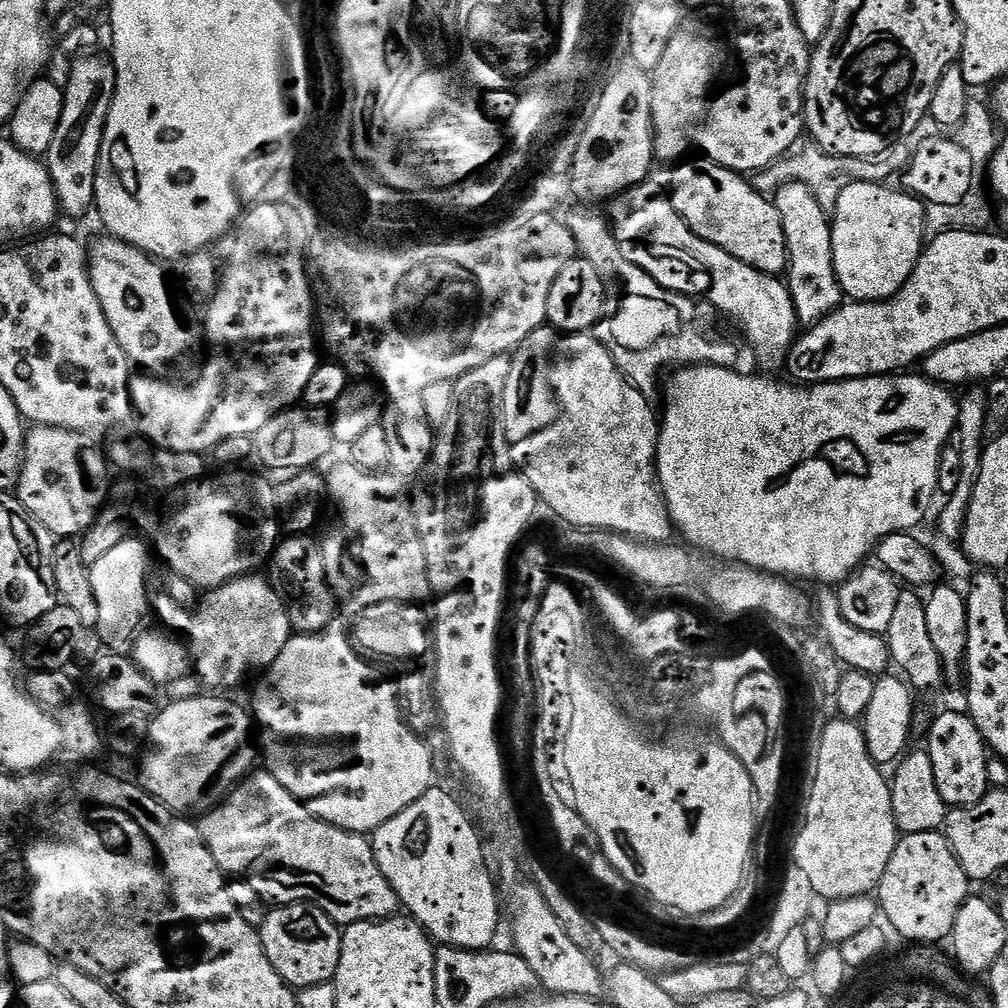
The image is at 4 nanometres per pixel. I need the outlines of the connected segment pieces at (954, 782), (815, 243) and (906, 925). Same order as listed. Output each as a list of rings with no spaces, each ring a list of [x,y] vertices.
[[[967,711],[942,713],[928,732],[926,751],[934,766],[934,782],[938,782],[938,794],[942,794],[942,802],[947,804],[949,809],[965,808],[974,806],[974,802],[982,802],[984,795],[990,791],[990,749]]]
[[[789,180],[777,188],[774,203],[782,218],[782,230],[788,243],[786,283],[792,291],[796,319],[801,325],[811,326],[840,307],[845,299],[834,270],[832,221],[829,213],[818,204],[810,186],[802,181]]]
[[[943,831],[938,832],[923,832],[922,834],[910,834],[909,836],[901,835],[896,842],[896,849],[890,858],[890,862],[886,866],[886,874],[882,874],[880,879],[880,887],[878,889],[878,908],[886,919],[892,923],[892,928],[900,936],[905,936],[908,942],[915,942],[917,945],[939,945],[944,940],[947,941],[952,934],[954,926],[954,918],[958,918],[958,910],[964,905],[965,900],[970,895],[970,881],[966,873],[962,870],[962,866],[958,862],[958,858],[952,852],[952,847],[948,844],[948,839],[945,838]]]

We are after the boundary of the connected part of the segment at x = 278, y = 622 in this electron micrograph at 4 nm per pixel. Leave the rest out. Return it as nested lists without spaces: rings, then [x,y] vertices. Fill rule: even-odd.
[[[260,574],[240,576],[236,580],[229,580],[221,588],[211,589],[208,596],[197,603],[192,614],[192,625],[186,633],[187,643],[190,645],[190,660],[194,665],[195,675],[201,685],[209,684],[209,689],[236,688],[244,684],[252,675],[263,674],[268,667],[282,654],[282,646],[294,634],[294,629],[286,606],[280,601],[280,595],[272,589],[271,583],[264,580]]]

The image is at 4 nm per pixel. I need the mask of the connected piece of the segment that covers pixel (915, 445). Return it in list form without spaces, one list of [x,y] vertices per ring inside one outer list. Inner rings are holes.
[[[699,363],[695,366],[684,366],[675,373],[672,380],[672,393],[668,396],[668,409],[662,412],[660,420],[660,441],[656,451],[656,475],[660,478],[660,491],[664,494],[664,503],[668,506],[668,517],[671,518],[675,531],[685,536],[687,543],[693,549],[704,549],[725,561],[748,565],[750,567],[761,567],[774,576],[781,578],[796,578],[801,576],[804,580],[813,580],[820,586],[836,586],[848,579],[853,572],[857,571],[865,563],[867,556],[871,557],[877,548],[877,544],[886,539],[888,535],[896,533],[911,533],[924,520],[932,499],[938,496],[938,462],[944,449],[949,447],[952,433],[956,428],[959,403],[957,397],[952,397],[947,387],[937,384],[928,379],[927,375],[908,376],[912,374],[889,374],[887,376],[866,376],[863,380],[838,380],[834,384],[813,384],[811,386],[797,386],[795,383],[783,384],[780,380],[767,380],[764,376],[743,376],[736,368],[720,368],[718,365],[706,365]]]

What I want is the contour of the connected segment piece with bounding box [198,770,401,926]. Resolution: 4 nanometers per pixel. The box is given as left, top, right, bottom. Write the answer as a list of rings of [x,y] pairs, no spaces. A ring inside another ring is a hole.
[[[266,770],[249,772],[229,796],[199,817],[198,827],[202,842],[206,842],[221,870],[229,877],[242,878],[254,886],[265,902],[276,906],[309,903],[321,908],[335,924],[341,926],[363,920],[387,920],[395,917],[396,908],[401,907],[390,882],[386,882],[382,870],[378,870],[369,837],[322,822],[310,814],[307,804],[294,798],[294,794],[290,794],[290,790],[286,790],[286,786]]]

